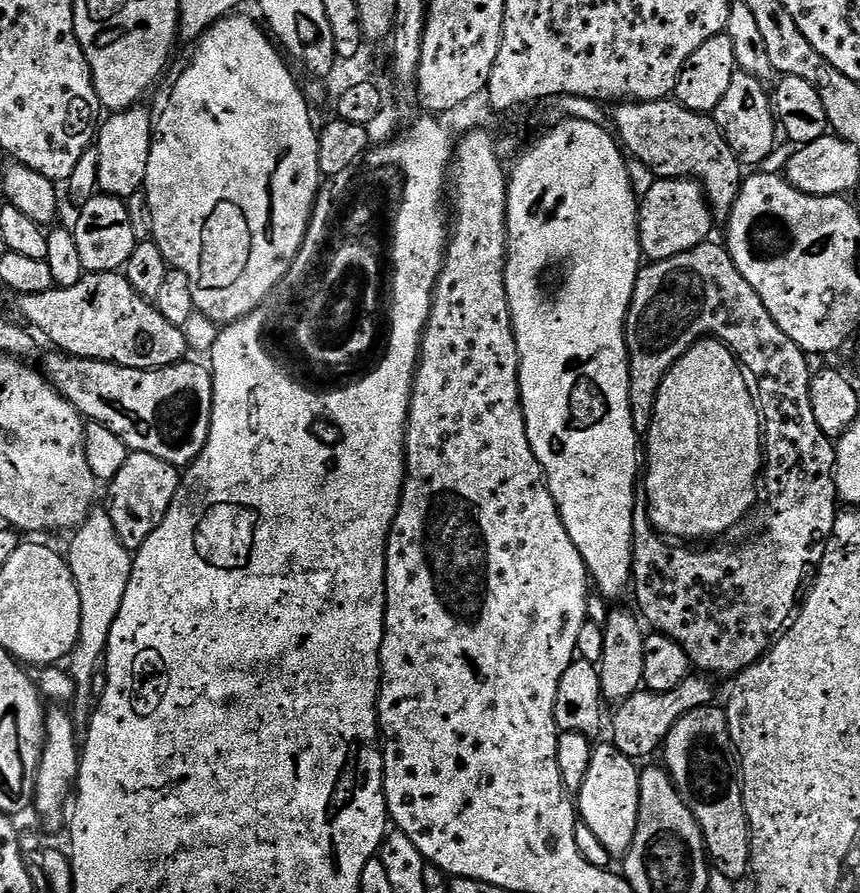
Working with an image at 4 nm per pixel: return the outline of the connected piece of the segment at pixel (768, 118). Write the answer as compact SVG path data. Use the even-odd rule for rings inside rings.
M737 70L734 78L730 78L730 86L726 89L722 102L718 102L714 113L716 125L724 131L730 150L734 150L734 154L744 166L763 165L760 163L770 159L772 151L776 148L778 121L769 89L764 88L767 88L765 81Z

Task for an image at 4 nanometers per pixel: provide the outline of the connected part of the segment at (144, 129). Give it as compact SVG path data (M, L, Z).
M144 106L111 113L99 125L94 141L94 156L96 152L96 180L100 183L99 191L103 195L129 198L143 189L146 166L150 162L153 131L154 116Z

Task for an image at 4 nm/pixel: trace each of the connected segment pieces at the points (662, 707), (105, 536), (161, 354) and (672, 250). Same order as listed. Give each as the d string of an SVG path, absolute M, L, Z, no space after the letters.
M690 674L682 682L682 686L674 686L669 692L649 692L641 690L636 692L629 700L619 701L616 717L612 720L611 743L622 754L633 758L648 756L651 752L661 751L664 739L670 734L670 730L690 710L707 708L713 703L716 696L716 688L713 681L704 674Z
M97 506L86 518L86 522L71 533L66 559L78 586L78 598L82 606L80 619L80 642L66 658L68 672L74 678L76 699L74 719L77 725L87 726L92 720L94 699L91 696L91 680L101 667L102 657L108 651L110 626L122 610L122 598L126 598L126 586L130 582L133 553L118 538L114 522L103 507Z
M89 272L74 286L53 286L48 292L21 295L18 301L20 312L25 316L23 319L45 341L48 339L53 349L70 356L81 356L84 360L104 360L107 364L127 368L169 368L172 364L181 363L187 357L184 355L190 352L184 330L174 326L174 322L166 322L155 303L138 295L134 286L130 286L128 277L120 272Z
M660 178L639 201L640 250L649 261L674 258L705 243L712 232L714 213L708 206L704 189L691 178Z

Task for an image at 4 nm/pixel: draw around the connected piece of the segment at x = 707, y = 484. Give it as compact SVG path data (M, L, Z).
M705 338L700 340L662 378L660 389L656 395L656 401L652 407L652 418L646 429L648 436L648 473L642 476L642 492L646 497L648 506L648 517L652 525L659 530L662 535L675 538L680 542L696 542L692 540L708 540L711 536L720 536L723 532L728 532L731 528L736 528L740 523L745 523L746 517L755 509L758 503L758 481L762 476L764 467L764 446L762 443L762 413L758 407L757 397L754 395L753 385L746 375L735 354L715 338Z

